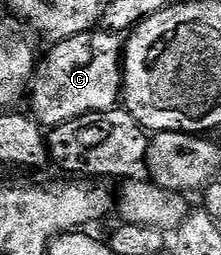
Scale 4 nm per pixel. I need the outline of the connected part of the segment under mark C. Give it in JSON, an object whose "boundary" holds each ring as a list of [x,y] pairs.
{"boundary":[[[96,28],[86,34],[70,36],[66,40],[55,43],[48,55],[39,59],[36,73],[30,83],[30,98],[32,94],[31,117],[40,123],[41,127],[51,128],[61,126],[63,122],[74,120],[78,116],[86,116],[94,112],[117,109],[122,98],[122,59],[124,42],[119,33],[107,33]]]}

